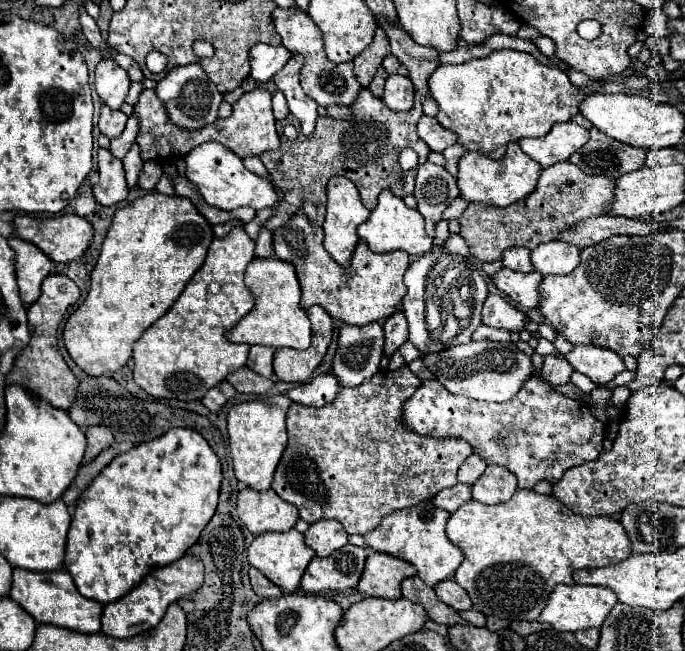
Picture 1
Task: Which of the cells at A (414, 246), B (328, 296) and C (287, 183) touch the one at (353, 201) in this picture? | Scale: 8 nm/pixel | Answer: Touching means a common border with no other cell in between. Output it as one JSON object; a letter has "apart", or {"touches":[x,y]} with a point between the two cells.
{"A":{"touches":[362,223]},"B":{"touches":[331,255]},"C":{"touches":[353,183]}}

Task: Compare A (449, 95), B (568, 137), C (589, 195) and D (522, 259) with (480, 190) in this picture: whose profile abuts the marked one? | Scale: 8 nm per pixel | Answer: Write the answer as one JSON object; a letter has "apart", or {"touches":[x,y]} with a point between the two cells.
{"A":{"touches":[492,157]},"B":{"touches":[529,156]},"C":{"touches":[510,203]},"D":"apart"}

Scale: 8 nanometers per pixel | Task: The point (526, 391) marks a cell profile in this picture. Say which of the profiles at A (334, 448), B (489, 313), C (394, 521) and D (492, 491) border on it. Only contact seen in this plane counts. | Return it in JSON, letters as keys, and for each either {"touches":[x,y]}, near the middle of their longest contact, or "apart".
{"A":{"touches":[429,435]},"B":"apart","C":"apart","D":{"touches":[509,471]}}

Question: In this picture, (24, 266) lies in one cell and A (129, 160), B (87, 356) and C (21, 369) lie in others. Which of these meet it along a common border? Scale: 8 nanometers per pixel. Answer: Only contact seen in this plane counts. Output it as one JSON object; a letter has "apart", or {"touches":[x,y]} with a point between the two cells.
{"A":"apart","B":"apart","C":{"touches":[40,291]}}

